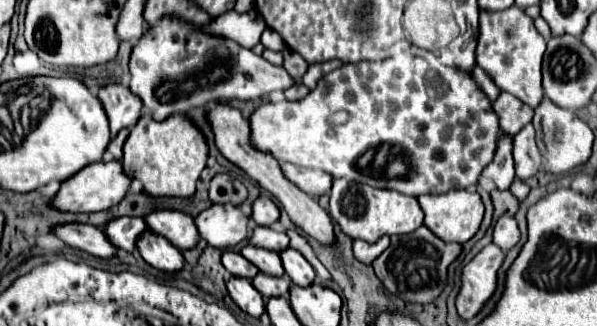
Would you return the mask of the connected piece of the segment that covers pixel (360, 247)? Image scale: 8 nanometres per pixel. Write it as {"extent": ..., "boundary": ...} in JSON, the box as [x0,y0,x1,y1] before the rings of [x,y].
{"extent":[352,237,390,265],"boundary":[[[382,237],[378,239],[376,243],[368,243],[368,241],[362,241],[362,239],[354,239],[352,243],[352,251],[354,251],[354,257],[366,265],[370,265],[386,247],[388,247],[390,239],[388,237]]]}

